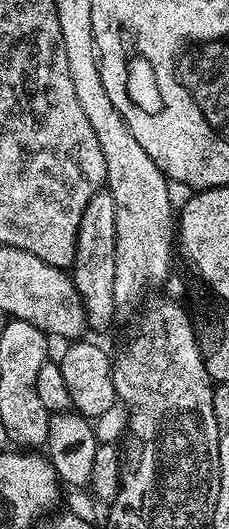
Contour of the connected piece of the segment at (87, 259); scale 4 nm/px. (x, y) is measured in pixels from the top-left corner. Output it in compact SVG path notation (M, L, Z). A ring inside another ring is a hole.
M108 189L98 190L87 208L81 213L79 236L75 248L75 260L71 267L71 277L79 296L83 300L85 321L88 329L105 330L119 314L115 304L115 200Z

